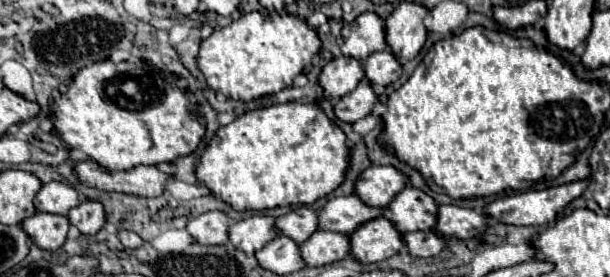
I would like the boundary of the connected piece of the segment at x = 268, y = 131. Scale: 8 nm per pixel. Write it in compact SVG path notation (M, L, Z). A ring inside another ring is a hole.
M283 103L255 111L247 111L233 123L217 129L215 137L205 145L205 151L197 163L197 179L231 209L263 211L283 205L311 205L317 199L329 195L339 183L343 183L343 159L347 159L347 145L343 131L333 125L325 113L311 103Z

